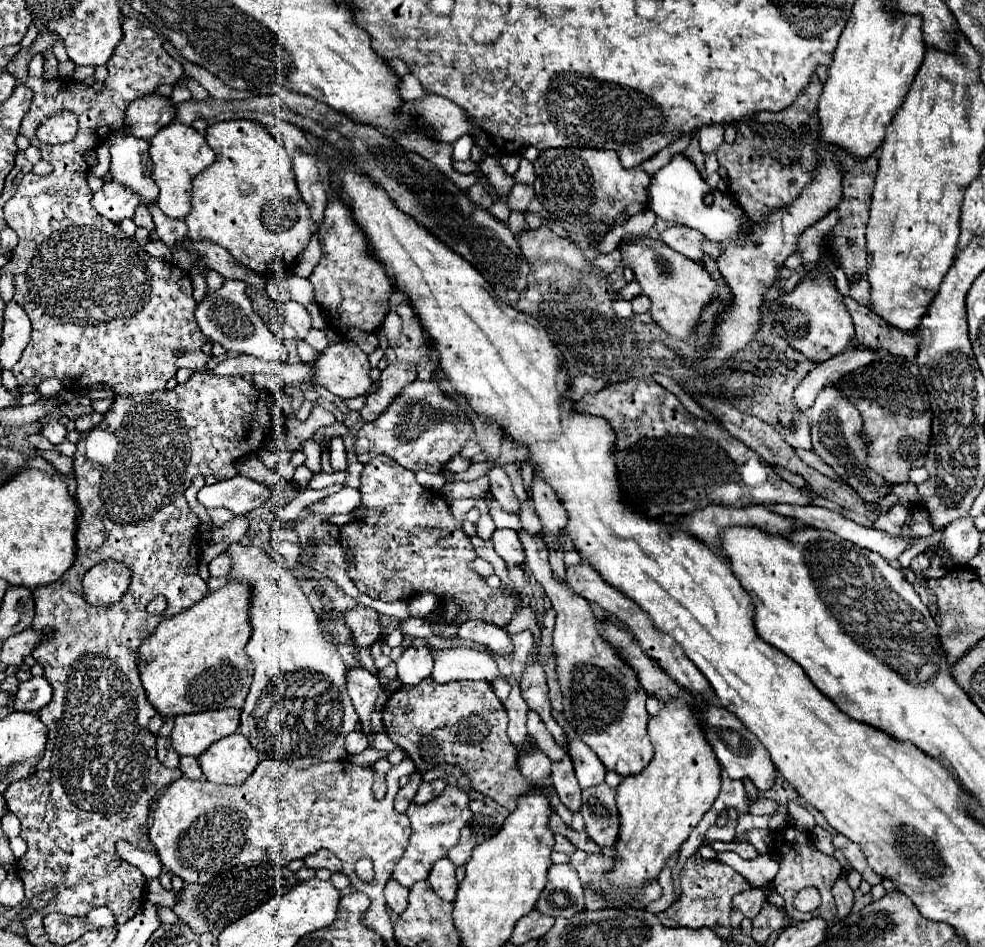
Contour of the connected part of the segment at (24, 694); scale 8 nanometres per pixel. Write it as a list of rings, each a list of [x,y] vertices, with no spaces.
[[[34,677],[30,681],[22,681],[18,685],[14,697],[16,711],[40,711],[52,701],[52,685],[46,677]]]

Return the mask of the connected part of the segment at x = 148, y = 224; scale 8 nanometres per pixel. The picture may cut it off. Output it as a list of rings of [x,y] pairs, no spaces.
[[[138,207],[138,209],[136,209],[136,213],[134,213],[134,221],[136,221],[136,225],[138,225],[138,227],[146,227],[148,231],[152,231],[152,229],[154,229],[152,217],[150,217],[150,213],[148,213],[148,209],[146,209],[146,207]]]

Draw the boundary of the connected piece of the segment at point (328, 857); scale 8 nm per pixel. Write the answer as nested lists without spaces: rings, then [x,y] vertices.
[[[322,849],[322,851],[318,851],[318,853],[310,855],[310,857],[306,857],[304,863],[306,863],[306,867],[312,867],[312,869],[322,869],[324,867],[328,871],[342,871],[342,865],[336,859],[336,855],[332,855],[326,849]]]

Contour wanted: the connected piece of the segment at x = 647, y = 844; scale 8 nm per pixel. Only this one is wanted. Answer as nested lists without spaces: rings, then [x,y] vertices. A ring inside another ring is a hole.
[[[680,697],[662,703],[658,715],[648,721],[648,733],[654,745],[652,761],[638,775],[624,777],[616,789],[620,837],[614,847],[618,853],[616,867],[608,879],[620,889],[656,881],[670,855],[680,849],[720,793],[722,767],[702,731],[702,719],[694,705]]]

